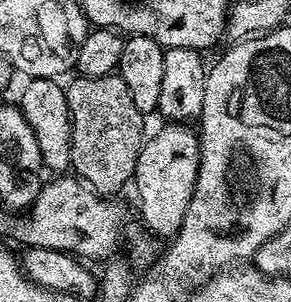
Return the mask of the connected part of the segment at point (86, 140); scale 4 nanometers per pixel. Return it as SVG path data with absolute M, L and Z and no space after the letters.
M119 74L110 76L82 76L66 84L64 93L70 106L72 119L72 162L71 171L79 176L84 183L91 186L99 196L115 197L124 187L129 187L136 174L138 154L144 148L146 131L144 132L145 113L134 106L134 97L130 94L126 82L122 82Z

